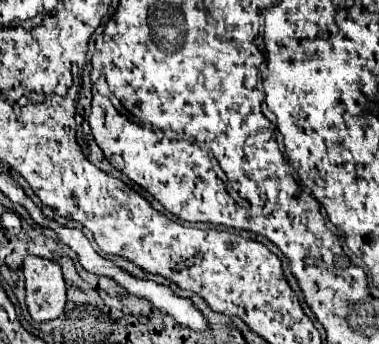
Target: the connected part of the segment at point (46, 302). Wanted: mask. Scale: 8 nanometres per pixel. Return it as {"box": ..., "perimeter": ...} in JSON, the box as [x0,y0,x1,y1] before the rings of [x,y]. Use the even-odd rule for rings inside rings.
{"box":[24,256,66,322],"perimeter":[[[26,256],[24,276],[26,306],[30,316],[36,322],[58,318],[66,304],[66,284],[60,264],[40,256]]]}

